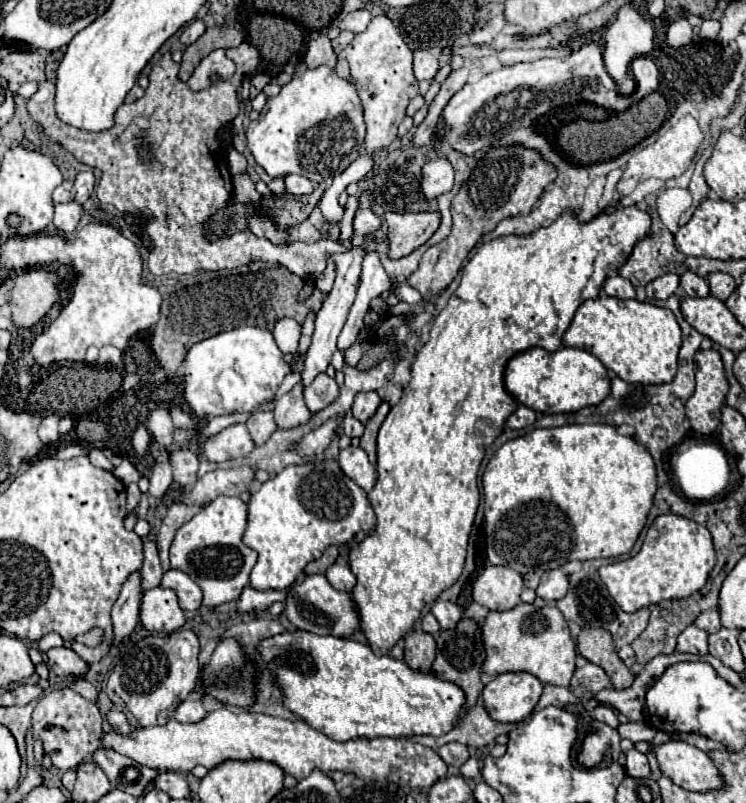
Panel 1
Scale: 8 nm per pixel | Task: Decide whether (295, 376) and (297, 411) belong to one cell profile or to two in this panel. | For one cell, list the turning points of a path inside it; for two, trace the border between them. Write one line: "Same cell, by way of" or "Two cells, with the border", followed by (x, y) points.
Two cells, with the border (272, 411), (274, 411), (274, 407), (276, 407), (276, 401), (278, 401), (280, 397), (286, 395), (288, 391), (291, 391), (298, 383), (301, 382)

